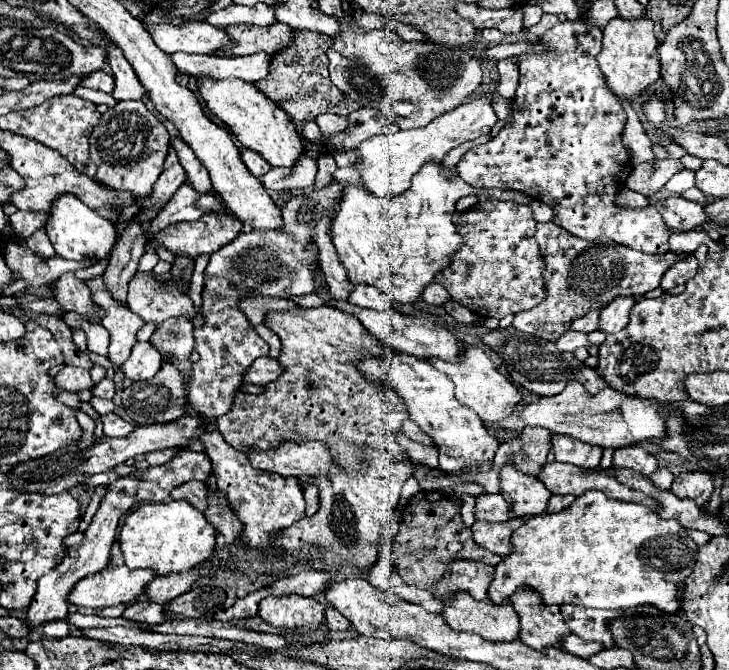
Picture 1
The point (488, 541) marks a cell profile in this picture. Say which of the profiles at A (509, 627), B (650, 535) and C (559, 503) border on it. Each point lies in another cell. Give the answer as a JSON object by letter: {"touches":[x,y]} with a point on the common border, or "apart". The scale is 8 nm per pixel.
{"A":"apart","B":{"touches":[511,539]},"C":"apart"}

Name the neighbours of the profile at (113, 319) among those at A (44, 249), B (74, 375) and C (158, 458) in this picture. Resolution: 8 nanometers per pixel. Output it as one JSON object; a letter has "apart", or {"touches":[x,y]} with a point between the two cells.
{"A":"apart","B":"apart","C":"apart"}

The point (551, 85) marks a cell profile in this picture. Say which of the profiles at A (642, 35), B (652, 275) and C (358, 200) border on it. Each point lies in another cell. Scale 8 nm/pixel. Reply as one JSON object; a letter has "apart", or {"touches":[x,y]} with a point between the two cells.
{"A":{"touches":[601,71]},"B":{"touches":[608,239]},"C":{"touches":[494,188]}}

